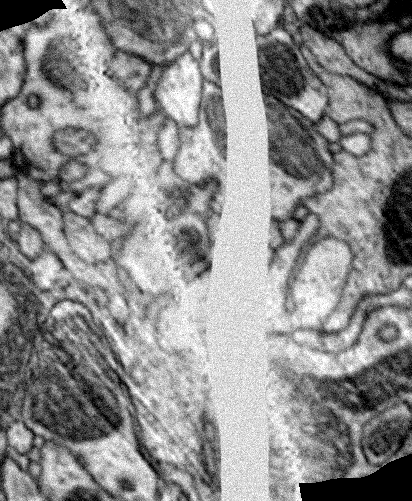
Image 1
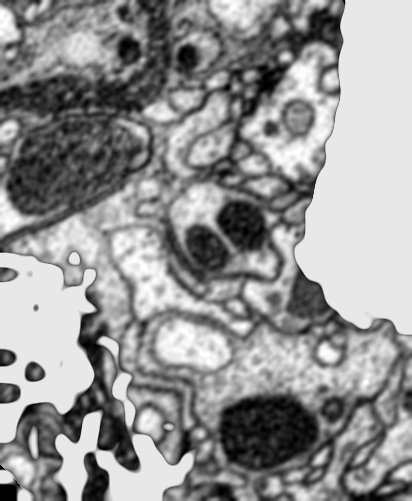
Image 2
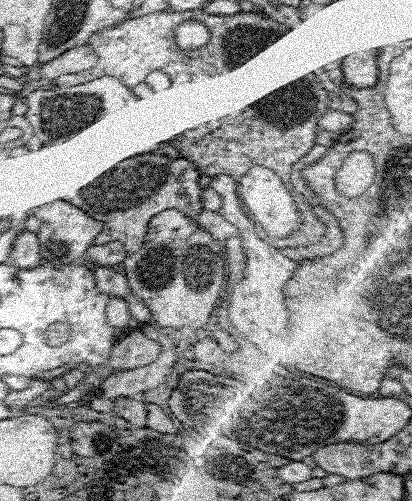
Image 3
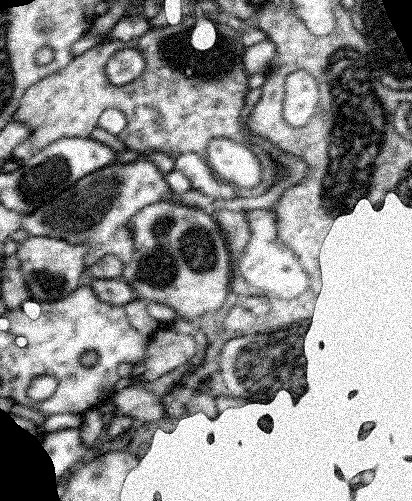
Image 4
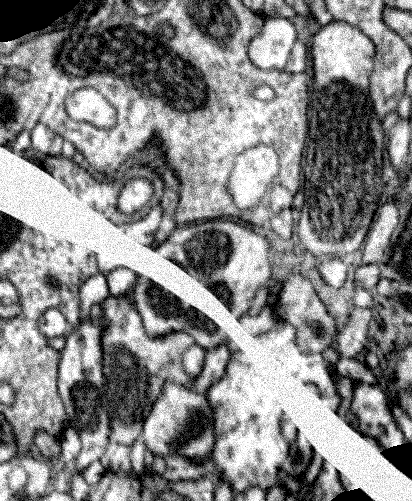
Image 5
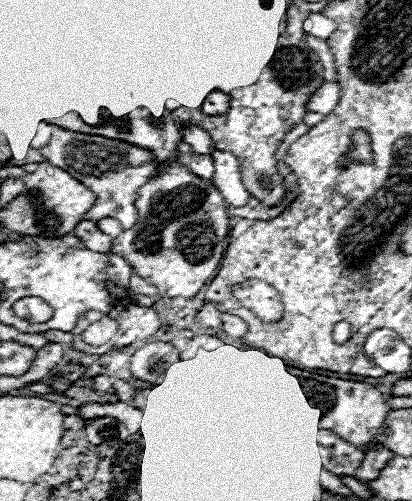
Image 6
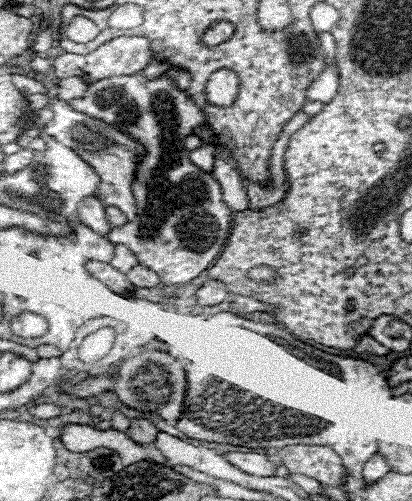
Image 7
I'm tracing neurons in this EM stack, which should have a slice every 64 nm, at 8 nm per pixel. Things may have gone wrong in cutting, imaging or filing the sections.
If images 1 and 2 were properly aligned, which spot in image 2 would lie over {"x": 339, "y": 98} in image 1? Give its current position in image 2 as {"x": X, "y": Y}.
{"x": 370, "y": 339}

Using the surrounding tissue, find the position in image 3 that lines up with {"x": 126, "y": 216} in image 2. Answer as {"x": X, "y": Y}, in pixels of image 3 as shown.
{"x": 247, "y": 350}

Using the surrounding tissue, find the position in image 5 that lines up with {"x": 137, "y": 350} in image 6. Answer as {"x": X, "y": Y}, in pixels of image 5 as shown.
{"x": 323, "y": 290}

